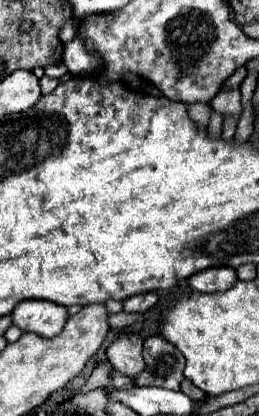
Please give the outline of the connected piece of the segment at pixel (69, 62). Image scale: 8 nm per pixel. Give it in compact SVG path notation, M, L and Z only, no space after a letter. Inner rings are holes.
M73 38L71 42L65 44L65 50L63 50L63 62L65 66L69 68L69 72L73 76L85 76L85 74L91 74L95 72L95 58L87 54L83 42L79 38Z

